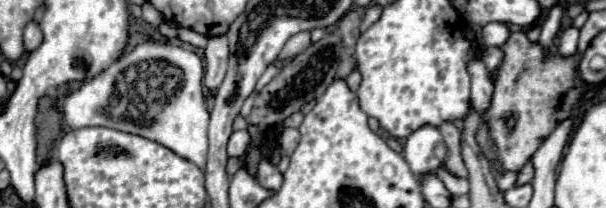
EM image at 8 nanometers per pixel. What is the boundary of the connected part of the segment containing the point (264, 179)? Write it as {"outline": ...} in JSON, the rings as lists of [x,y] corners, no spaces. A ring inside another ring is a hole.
{"outline":[[[261,160],[259,168],[257,168],[257,180],[263,188],[267,188],[271,192],[277,192],[283,184],[283,174],[269,160]]]}

